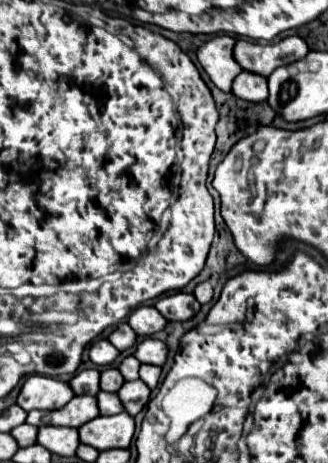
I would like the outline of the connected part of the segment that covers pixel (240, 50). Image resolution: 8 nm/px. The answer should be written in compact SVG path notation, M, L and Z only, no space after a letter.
M291 35L291 37L281 39L279 43L269 43L269 45L239 39L235 43L235 51L233 51L235 61L243 69L255 71L265 77L269 77L275 67L299 61L307 53L309 53L309 47L307 47L305 39L299 35Z

